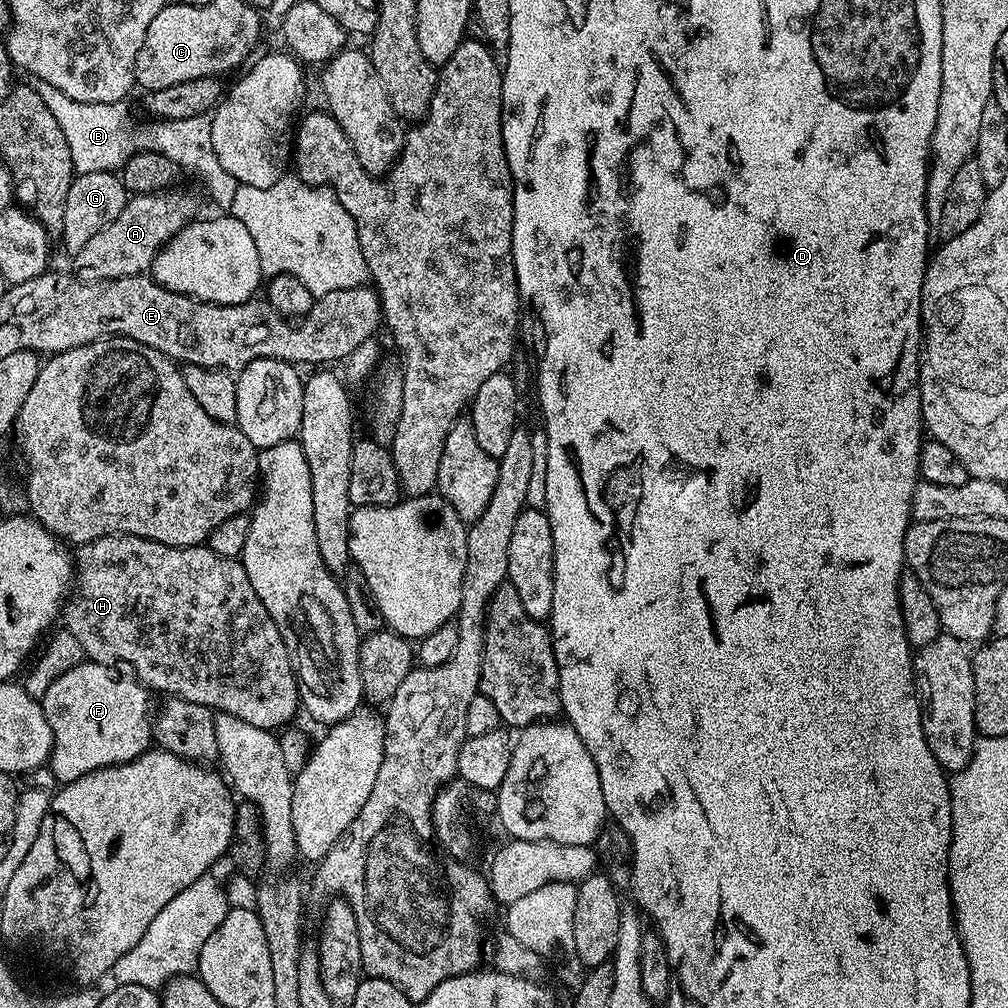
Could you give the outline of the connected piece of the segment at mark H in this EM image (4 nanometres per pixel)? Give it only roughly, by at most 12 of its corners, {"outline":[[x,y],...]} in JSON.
{"outline":[[75,551],[89,661],[280,730],[294,660],[239,559]]}

